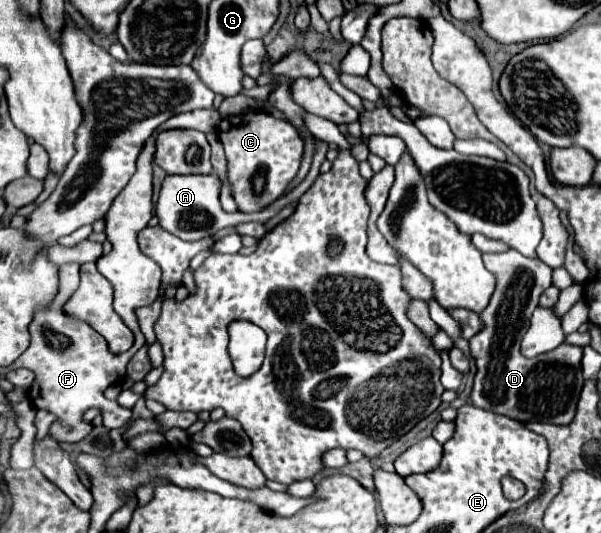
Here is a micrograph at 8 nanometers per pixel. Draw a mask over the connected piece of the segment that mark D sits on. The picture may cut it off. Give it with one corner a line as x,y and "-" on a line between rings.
517,250
483,254
483,262
487,270
497,276
497,288
489,306
479,314
483,320
483,330
469,340
471,356
477,364
475,384
471,390
473,404
519,422
547,422
559,426
569,424
577,412
577,400
585,384
581,372
583,348
561,344
559,348
535,358
525,358
521,354
525,324
529,324
535,310
535,288
551,286
551,268
541,260
525,258

